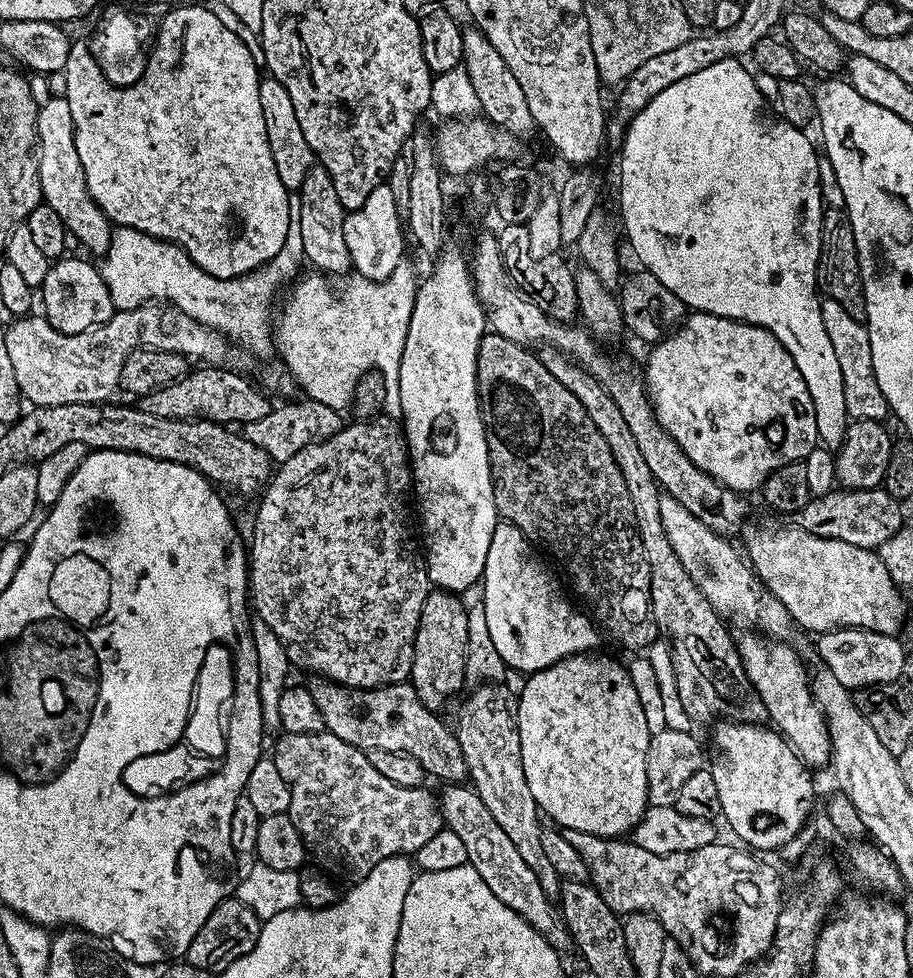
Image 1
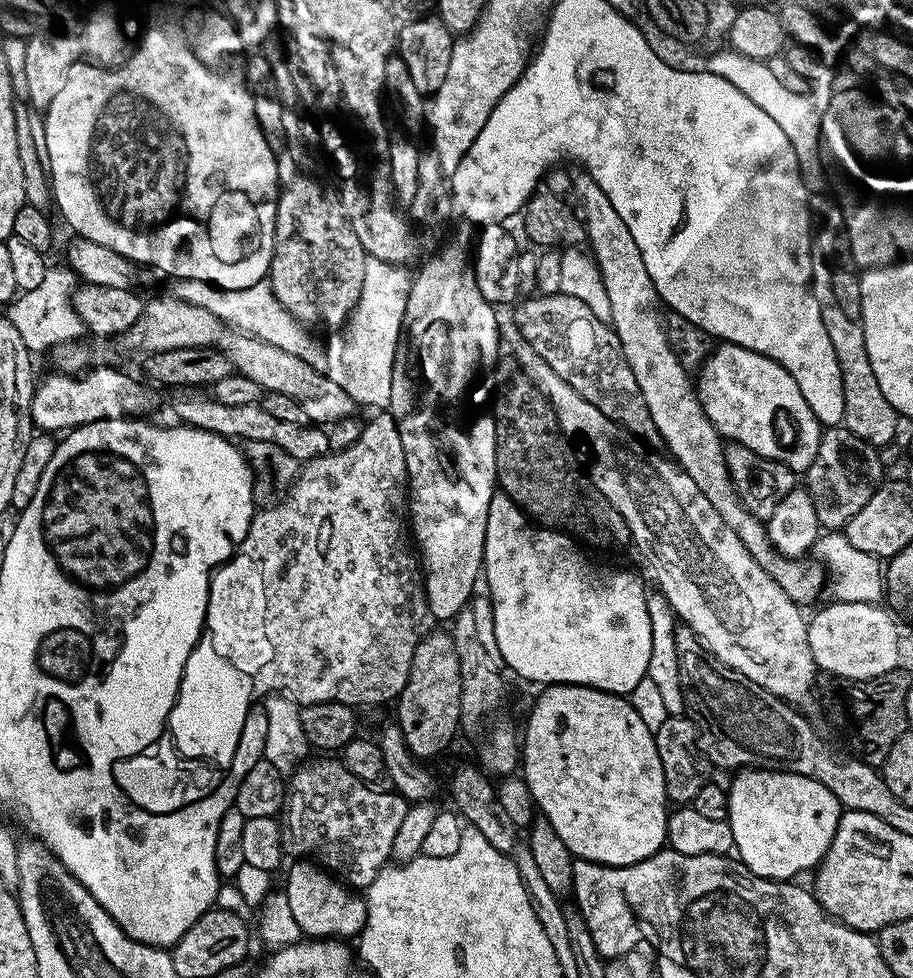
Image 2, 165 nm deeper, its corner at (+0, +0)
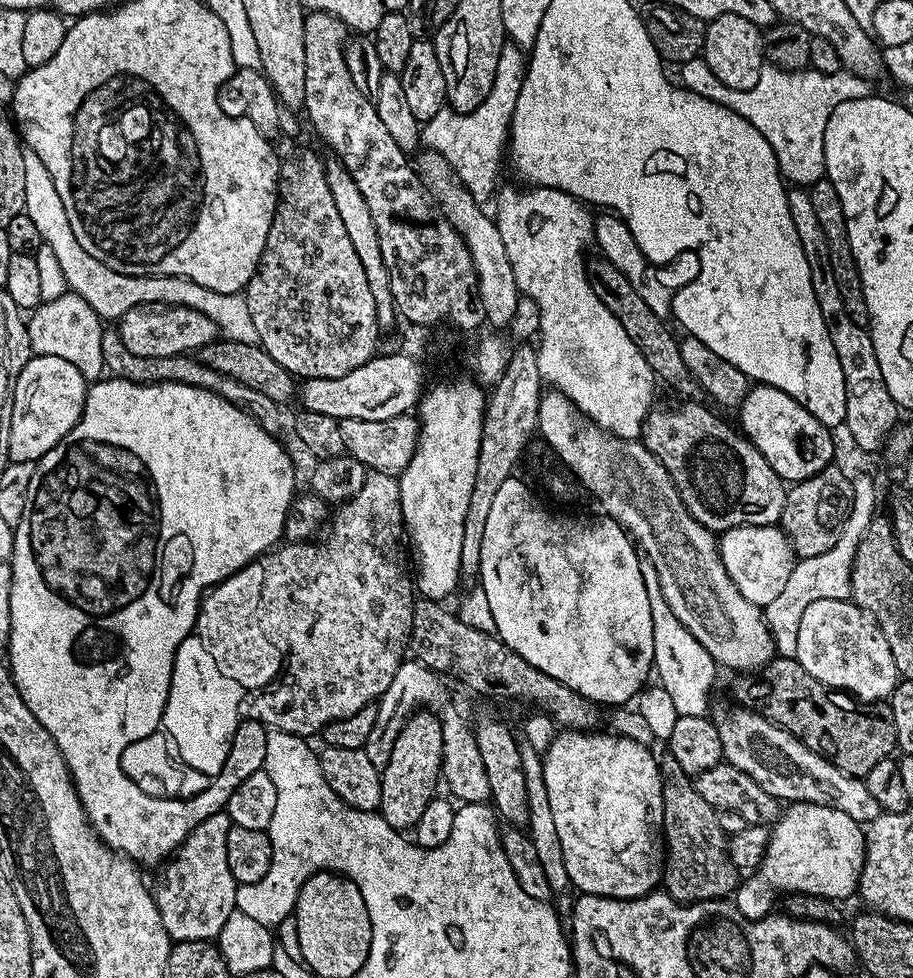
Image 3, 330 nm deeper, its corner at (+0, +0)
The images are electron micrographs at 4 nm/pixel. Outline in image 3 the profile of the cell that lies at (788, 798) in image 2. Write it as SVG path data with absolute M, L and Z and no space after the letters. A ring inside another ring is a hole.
M801 800L792 802L781 811L771 825L768 834L768 849L760 864L751 873L748 881L741 883L734 893L736 909L748 920L761 920L773 911L772 903L776 900L776 892L783 894L803 894L805 896L821 896L824 900L841 902L847 896L855 897L860 887L860 875L864 865L864 838L866 832L862 825L850 818L850 814L842 814L835 806L815 804Z

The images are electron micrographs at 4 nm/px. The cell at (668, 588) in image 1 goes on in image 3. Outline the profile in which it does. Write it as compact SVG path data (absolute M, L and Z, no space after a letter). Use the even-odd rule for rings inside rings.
M720 704L716 708L715 705L710 712L710 719L718 730L718 738L722 738L724 760L738 766L738 770L742 770L742 774L750 774L750 778L754 778L754 782L758 782L758 786L762 786L762 790L766 790L766 794L770 794L781 802L806 800L815 804L835 806L838 810L842 810L842 814L850 814L850 818L854 818L862 826L882 815L878 798L874 798L874 794L870 794L867 783L861 777L846 774L835 762L807 748L797 736L790 734L780 724L775 724L773 720L768 719L764 713L757 712L755 708L731 707L727 708L726 705Z

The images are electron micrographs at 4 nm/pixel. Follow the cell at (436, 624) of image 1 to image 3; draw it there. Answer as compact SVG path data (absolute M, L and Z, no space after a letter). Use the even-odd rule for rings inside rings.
M431 710L413 712L402 726L398 738L394 738L388 761L380 774L382 798L378 811L382 818L386 818L386 822L391 828L397 830L415 829L418 818L422 818L422 810L426 810L428 803L437 795L436 783L441 783L441 768L444 765L443 748L442 726L437 714Z

